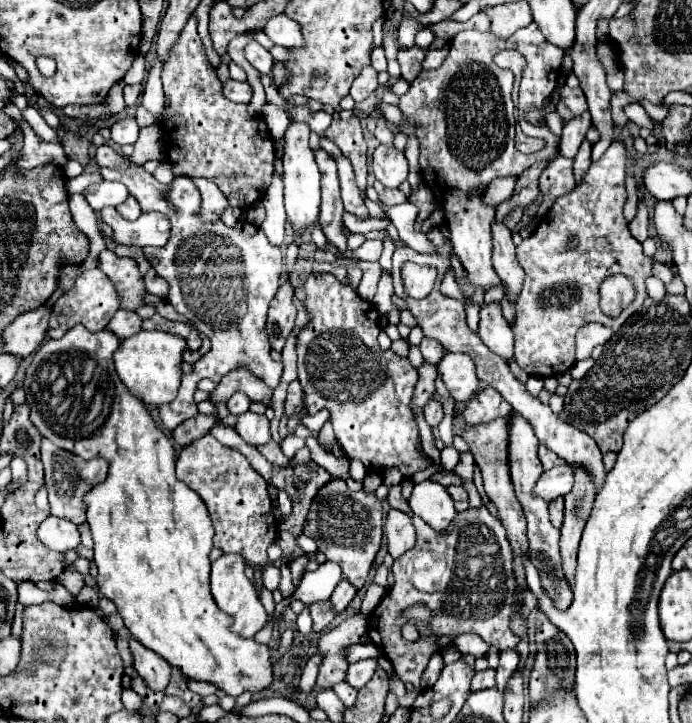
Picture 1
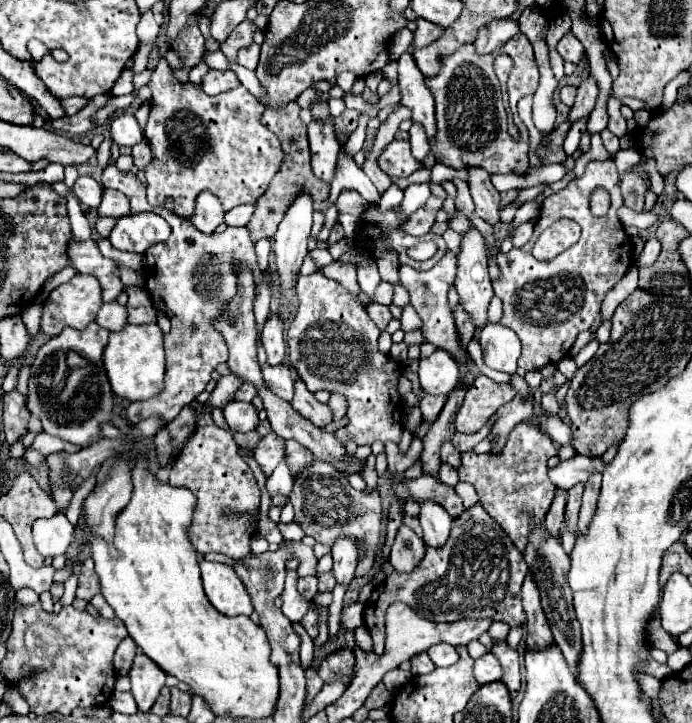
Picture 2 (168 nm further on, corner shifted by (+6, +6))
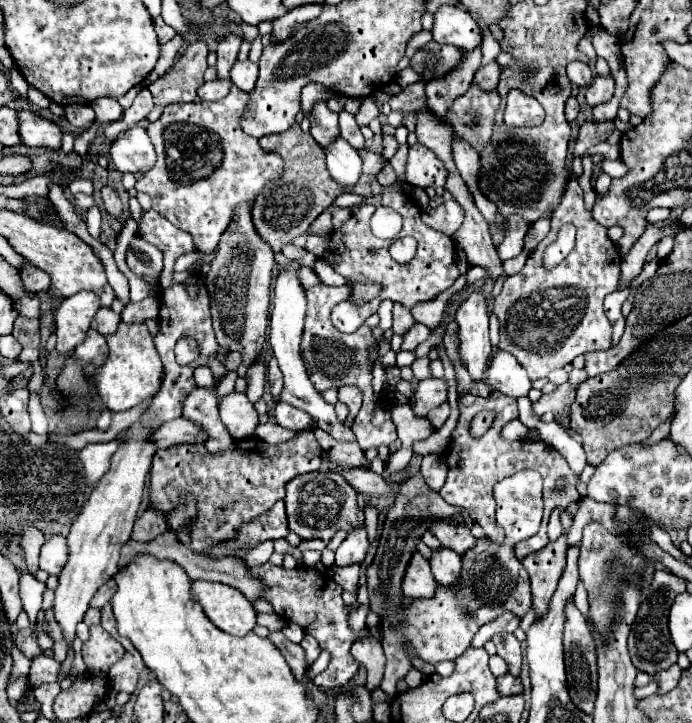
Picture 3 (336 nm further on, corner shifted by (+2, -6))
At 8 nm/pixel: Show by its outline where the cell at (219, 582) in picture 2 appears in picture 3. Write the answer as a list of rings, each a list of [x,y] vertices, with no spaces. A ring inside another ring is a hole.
[[[196,580],[194,598],[202,604],[206,616],[224,632],[244,636],[256,626],[256,610],[236,588],[222,582]]]

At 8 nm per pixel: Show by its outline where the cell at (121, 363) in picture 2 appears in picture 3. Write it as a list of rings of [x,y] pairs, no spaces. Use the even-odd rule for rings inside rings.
[[[122,322],[118,326],[118,332],[110,334],[106,340],[110,348],[108,360],[100,368],[90,370],[96,390],[102,402],[106,404],[106,408],[112,412],[130,410],[138,406],[140,402],[152,398],[162,384],[164,366],[162,366],[162,360],[154,346],[154,338],[150,336],[146,324],[124,324]]]

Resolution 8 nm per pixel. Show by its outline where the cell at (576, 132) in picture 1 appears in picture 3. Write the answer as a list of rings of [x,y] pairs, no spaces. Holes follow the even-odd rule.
[[[594,78],[594,82],[586,88],[586,102],[588,106],[598,106],[608,102],[614,94],[614,80],[612,78]]]

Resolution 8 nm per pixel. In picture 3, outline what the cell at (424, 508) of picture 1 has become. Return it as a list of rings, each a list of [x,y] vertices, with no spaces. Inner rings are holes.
[[[446,546],[432,550],[430,566],[432,566],[432,574],[438,580],[438,584],[444,584],[444,586],[454,584],[456,578],[460,576],[460,568],[462,568],[460,556]]]

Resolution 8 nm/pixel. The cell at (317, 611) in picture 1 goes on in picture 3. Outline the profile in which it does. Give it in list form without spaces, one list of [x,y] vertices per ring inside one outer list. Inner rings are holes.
[[[304,634],[304,640],[300,642],[300,646],[304,646],[304,650],[306,650],[306,662],[308,662],[308,666],[312,666],[314,660],[318,658],[318,654],[320,654],[318,642],[314,640],[312,634]]]

